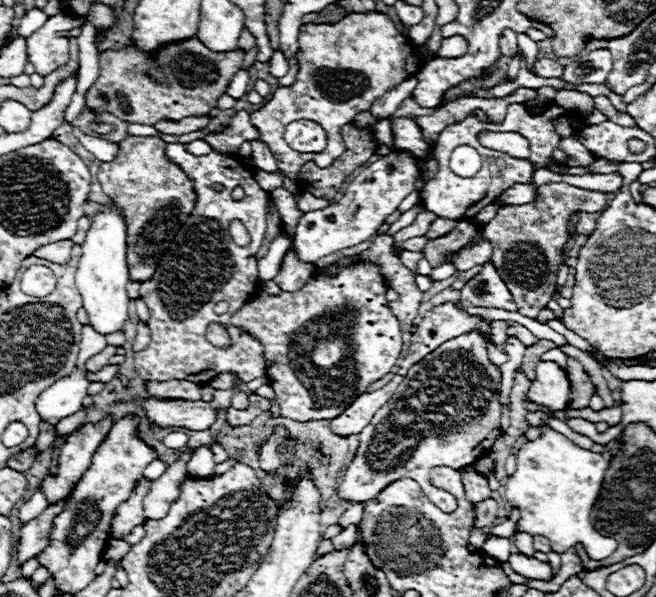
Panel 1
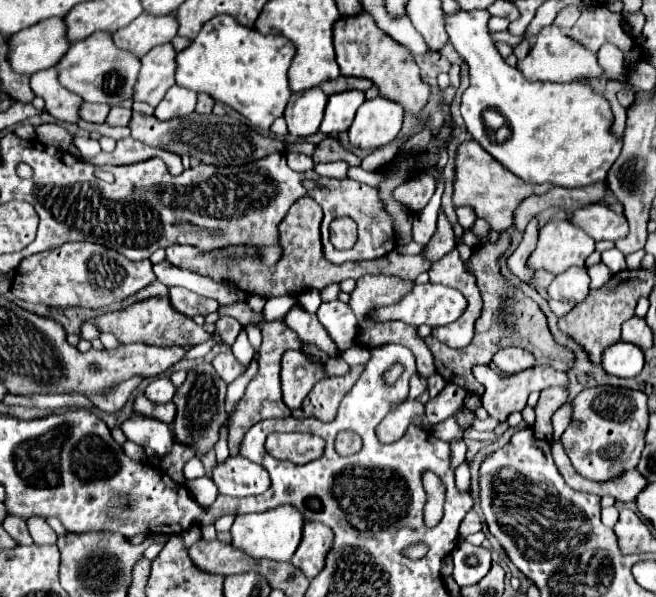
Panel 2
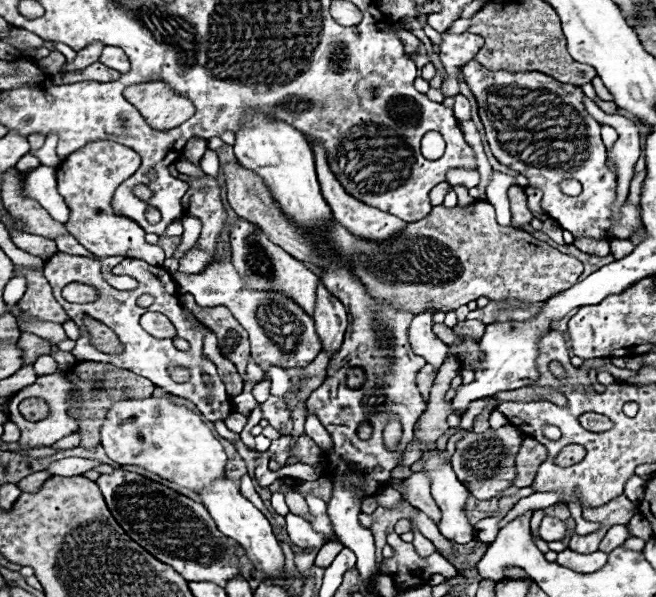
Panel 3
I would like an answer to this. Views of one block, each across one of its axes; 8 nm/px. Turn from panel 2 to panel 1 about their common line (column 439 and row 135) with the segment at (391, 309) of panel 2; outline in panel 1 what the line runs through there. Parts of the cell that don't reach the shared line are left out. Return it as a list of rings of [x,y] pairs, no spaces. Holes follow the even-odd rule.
[[[296,120],[286,126],[286,142],[296,152],[322,152],[326,148],[326,132],[312,120]]]

